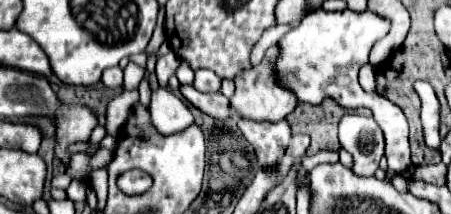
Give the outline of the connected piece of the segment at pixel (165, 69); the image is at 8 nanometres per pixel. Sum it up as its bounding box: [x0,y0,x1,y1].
[156,51,180,87]

